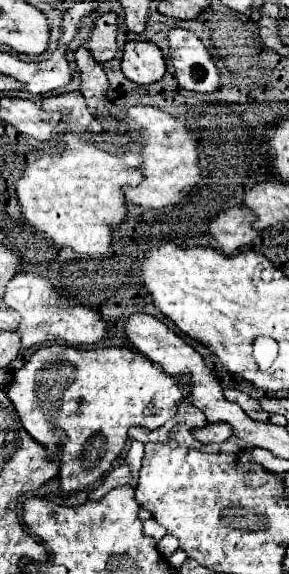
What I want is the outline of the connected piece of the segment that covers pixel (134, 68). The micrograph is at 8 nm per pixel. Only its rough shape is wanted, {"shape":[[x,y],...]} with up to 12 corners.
{"shape":[[154,43],[124,47],[122,73],[138,85],[160,81],[168,69]]}

